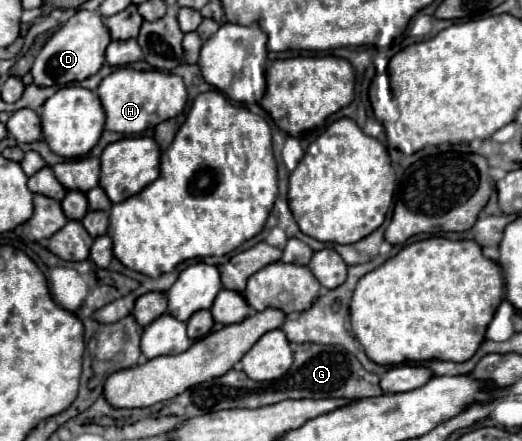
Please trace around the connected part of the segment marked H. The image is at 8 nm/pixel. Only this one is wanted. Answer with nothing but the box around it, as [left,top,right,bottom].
[98,68,186,134]

